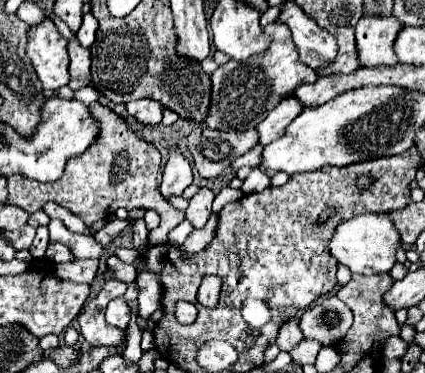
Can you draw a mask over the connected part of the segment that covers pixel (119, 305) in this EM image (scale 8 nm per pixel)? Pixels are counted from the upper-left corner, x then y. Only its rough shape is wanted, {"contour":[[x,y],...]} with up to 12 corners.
{"contour":[[129,284],[121,298],[109,302],[105,318],[111,326],[127,328],[131,310],[137,298],[137,284]]}

